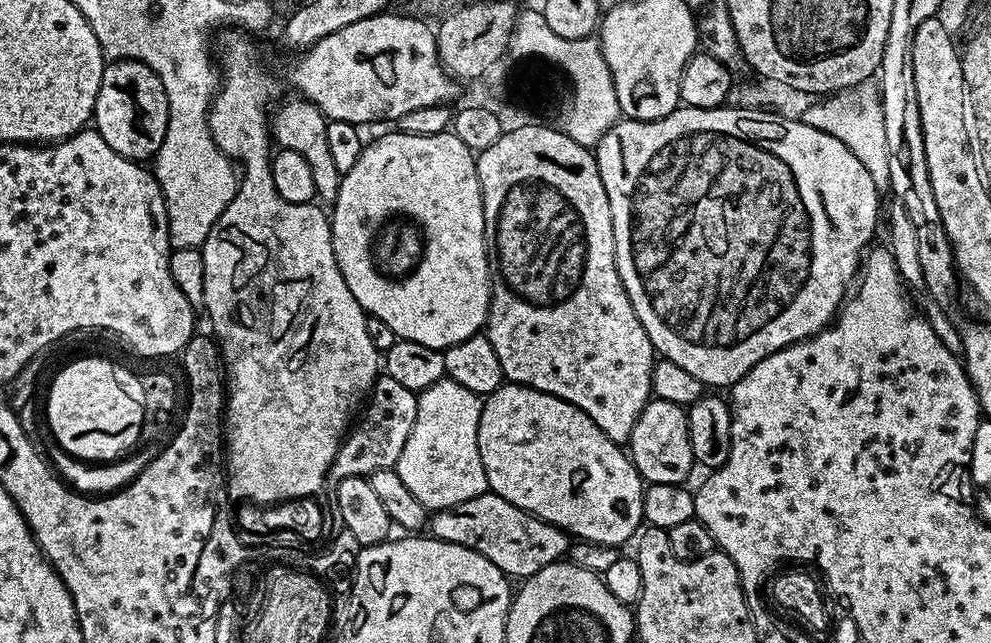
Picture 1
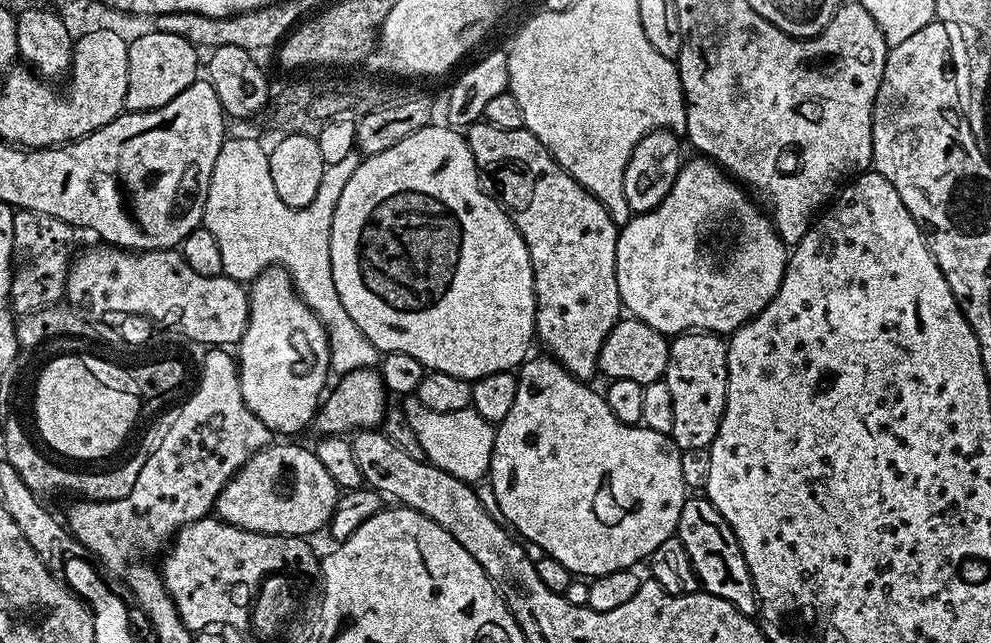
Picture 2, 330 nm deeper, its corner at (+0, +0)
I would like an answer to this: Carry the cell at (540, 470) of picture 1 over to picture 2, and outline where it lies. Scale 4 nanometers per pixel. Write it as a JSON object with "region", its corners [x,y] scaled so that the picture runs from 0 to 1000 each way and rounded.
{"region":[[[549,551],[544,552],[538,552],[525,568],[521,586],[523,613],[519,613],[519,631],[515,631],[511,650],[507,650],[507,656],[499,661],[501,680],[498,681],[498,700],[492,726],[492,740],[498,762],[498,774],[503,774],[505,802],[534,848],[547,849],[551,865],[567,874],[567,880],[571,880],[571,886],[582,897],[600,899],[607,893],[616,893],[620,886],[641,885],[645,871],[646,876],[653,872],[654,866],[660,862],[660,855],[664,855],[664,849],[668,849],[668,843],[672,843],[672,837],[682,832],[684,806],[688,799],[688,787],[692,776],[689,715],[691,711],[688,708],[687,698],[682,695],[682,689],[678,686],[677,677],[673,670],[665,672],[662,666],[629,659],[627,653],[620,650],[620,638],[616,638],[613,621],[606,611],[604,616],[599,605],[593,603],[597,600],[594,600],[588,591],[582,591],[562,560],[558,560]]]}

